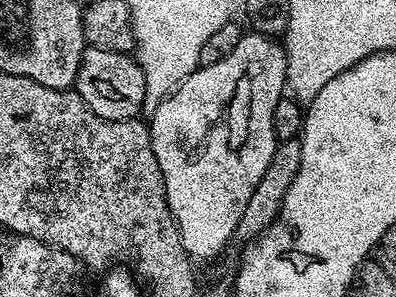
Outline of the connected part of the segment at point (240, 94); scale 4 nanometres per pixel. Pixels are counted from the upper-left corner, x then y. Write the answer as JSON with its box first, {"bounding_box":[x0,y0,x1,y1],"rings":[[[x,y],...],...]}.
{"bounding_box":[147,32,287,263],"rings":[[[256,32],[242,33],[239,45],[232,50],[231,56],[219,60],[219,64],[210,66],[201,66],[187,80],[183,80],[175,87],[168,96],[166,96],[159,108],[151,111],[151,117],[147,125],[151,144],[155,148],[155,160],[159,160],[159,168],[163,172],[163,184],[167,192],[167,204],[171,208],[174,220],[177,221],[179,236],[183,240],[183,248],[189,253],[190,259],[198,263],[205,262],[208,258],[217,258],[225,250],[225,245],[234,241],[239,224],[239,216],[243,216],[243,208],[247,208],[247,200],[251,200],[251,192],[255,192],[255,184],[263,180],[263,172],[267,172],[267,164],[271,164],[271,156],[275,156],[277,151],[277,137],[273,127],[273,117],[275,116],[275,104],[286,93],[285,73],[287,72],[287,60],[285,59],[285,47],[280,41],[272,37]]]}

